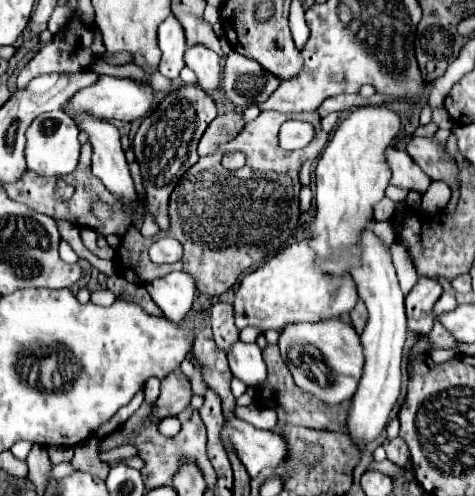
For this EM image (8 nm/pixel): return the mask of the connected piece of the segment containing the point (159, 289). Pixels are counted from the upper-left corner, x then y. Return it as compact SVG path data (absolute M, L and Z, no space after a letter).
M174 271L146 285L150 297L166 319L180 321L196 299L196 279L190 273Z

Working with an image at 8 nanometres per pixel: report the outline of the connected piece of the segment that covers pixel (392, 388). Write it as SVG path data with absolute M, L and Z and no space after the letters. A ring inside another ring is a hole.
M368 229L362 235L362 267L352 271L352 279L358 287L360 299L368 307L368 325L362 333L362 345L366 355L364 375L360 379L358 391L352 397L352 405L348 409L346 429L354 447L360 443L368 445L386 429L390 421L390 413L400 397L402 389L402 347L406 341L406 313L404 313L404 295L400 291L396 271L386 247L378 241L378 237Z

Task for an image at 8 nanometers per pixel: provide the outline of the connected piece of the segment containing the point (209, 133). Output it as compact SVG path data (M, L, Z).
M228 111L224 115L218 115L210 125L208 129L204 131L200 143L198 143L198 155L204 157L204 155L210 155L214 153L214 149L226 141L230 141L232 137L238 135L238 131L242 129L242 115L236 113L236 111Z

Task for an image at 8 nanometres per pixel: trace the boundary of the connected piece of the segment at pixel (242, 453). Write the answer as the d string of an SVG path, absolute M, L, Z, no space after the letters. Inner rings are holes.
M240 419L224 423L224 427L220 431L220 441L224 447L230 447L238 455L238 459L244 463L250 477L256 477L264 469L274 469L286 457L286 443L278 433L256 429L250 423L240 421Z

